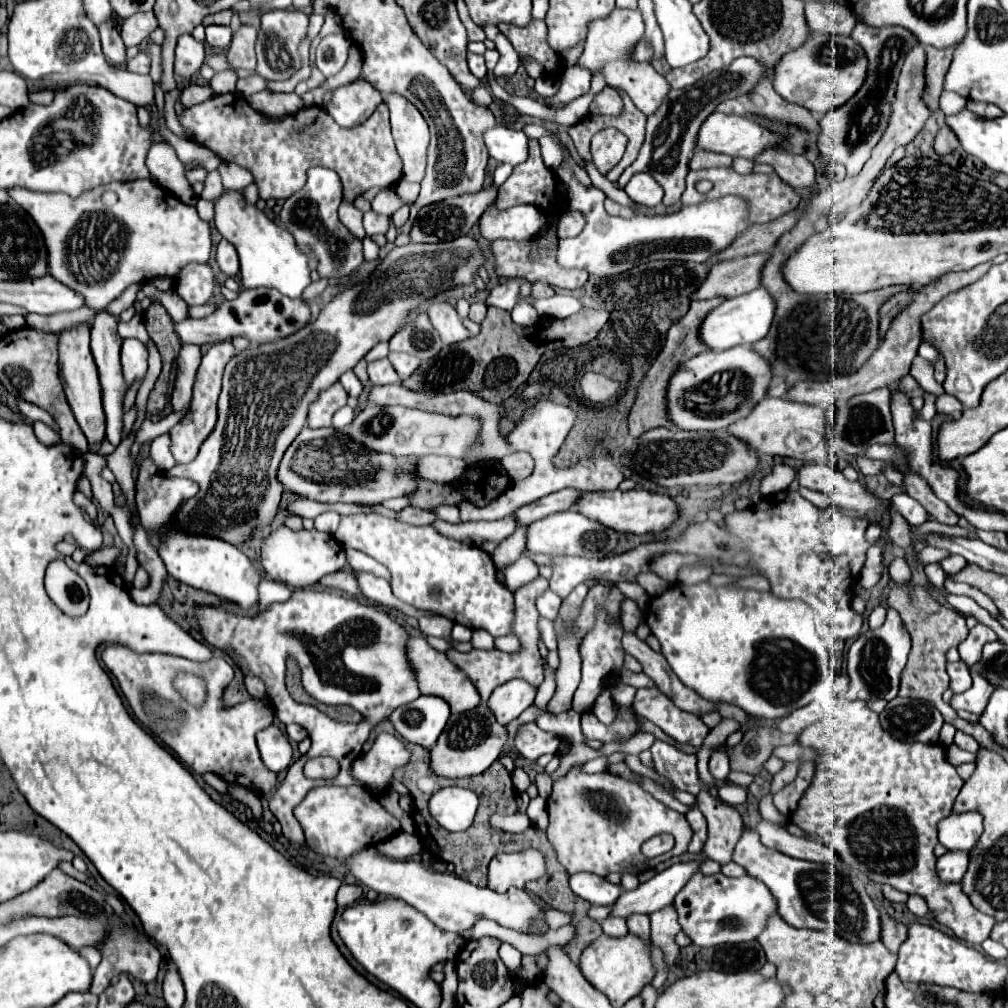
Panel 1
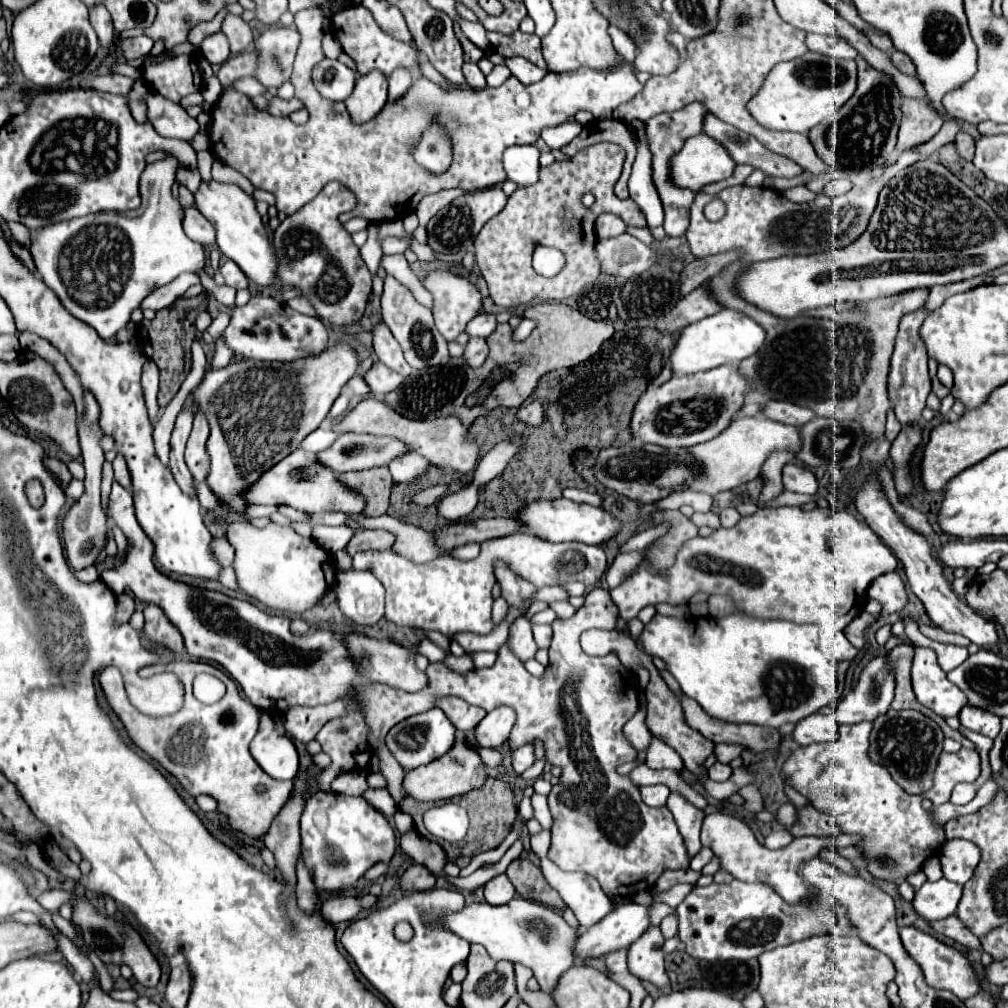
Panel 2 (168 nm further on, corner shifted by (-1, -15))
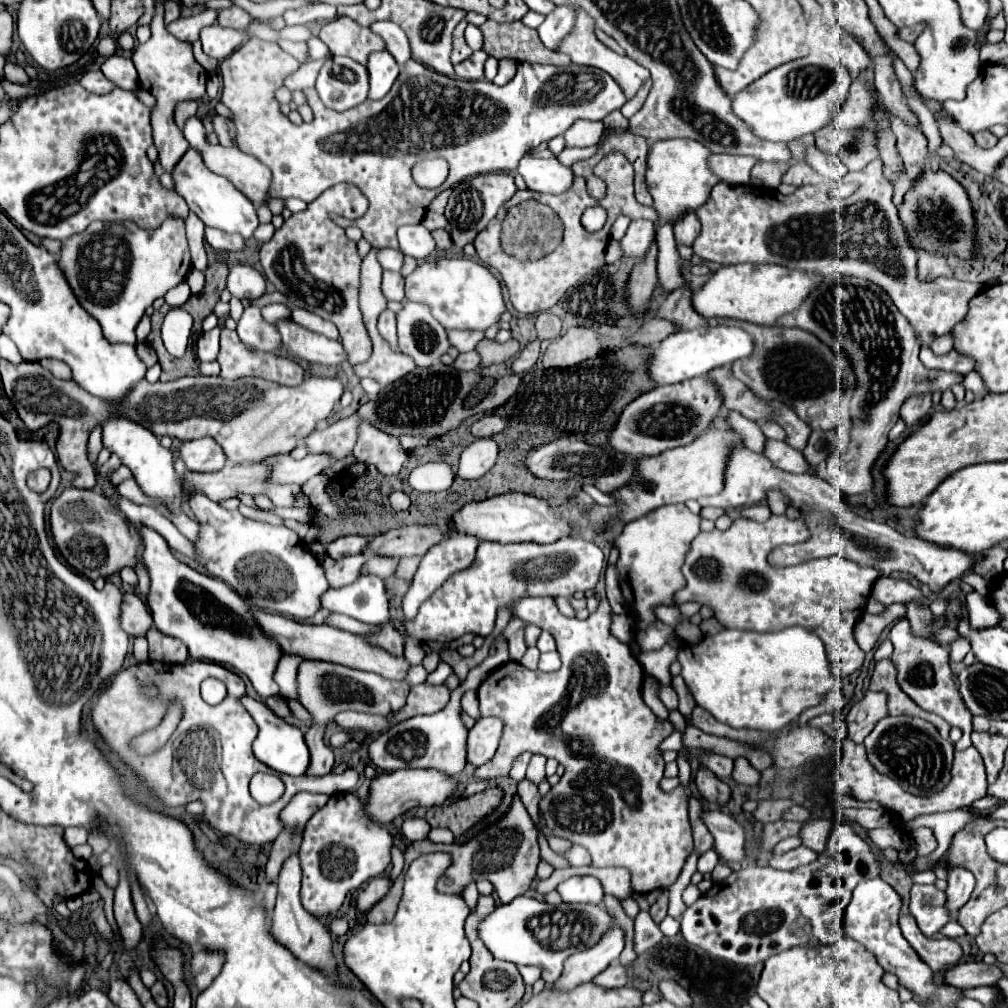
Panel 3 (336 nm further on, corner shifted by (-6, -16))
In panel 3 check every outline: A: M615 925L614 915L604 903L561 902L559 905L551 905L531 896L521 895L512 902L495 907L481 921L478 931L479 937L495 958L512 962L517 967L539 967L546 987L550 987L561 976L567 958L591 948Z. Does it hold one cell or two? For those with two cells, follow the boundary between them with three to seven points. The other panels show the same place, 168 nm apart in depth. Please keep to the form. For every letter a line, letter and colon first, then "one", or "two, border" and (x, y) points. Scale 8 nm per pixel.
A: one

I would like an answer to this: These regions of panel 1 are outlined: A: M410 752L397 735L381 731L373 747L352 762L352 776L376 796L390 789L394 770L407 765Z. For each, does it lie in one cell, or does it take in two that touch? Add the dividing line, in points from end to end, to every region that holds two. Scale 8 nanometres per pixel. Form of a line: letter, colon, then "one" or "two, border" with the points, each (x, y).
A: one

